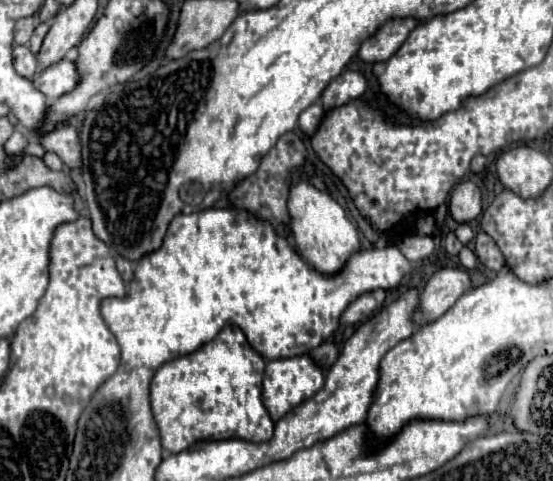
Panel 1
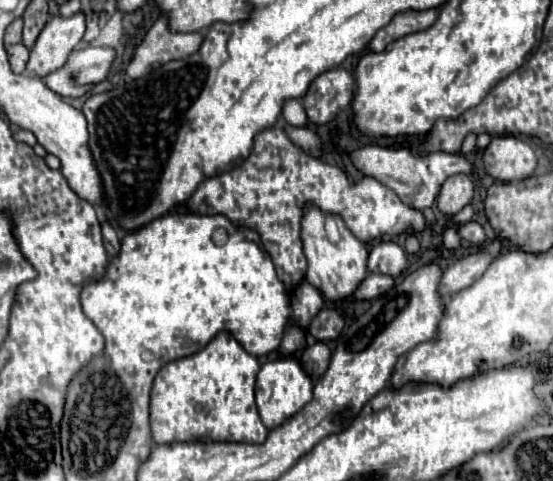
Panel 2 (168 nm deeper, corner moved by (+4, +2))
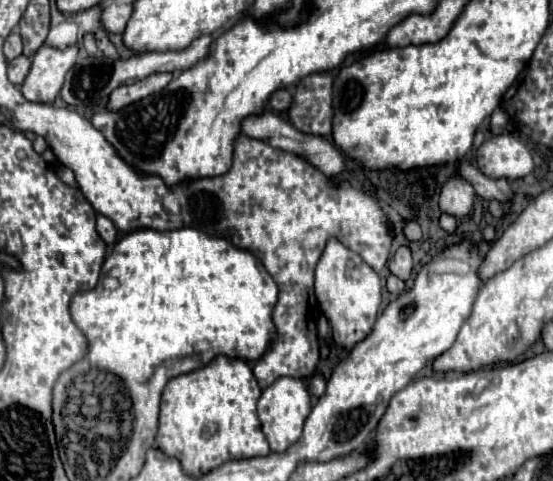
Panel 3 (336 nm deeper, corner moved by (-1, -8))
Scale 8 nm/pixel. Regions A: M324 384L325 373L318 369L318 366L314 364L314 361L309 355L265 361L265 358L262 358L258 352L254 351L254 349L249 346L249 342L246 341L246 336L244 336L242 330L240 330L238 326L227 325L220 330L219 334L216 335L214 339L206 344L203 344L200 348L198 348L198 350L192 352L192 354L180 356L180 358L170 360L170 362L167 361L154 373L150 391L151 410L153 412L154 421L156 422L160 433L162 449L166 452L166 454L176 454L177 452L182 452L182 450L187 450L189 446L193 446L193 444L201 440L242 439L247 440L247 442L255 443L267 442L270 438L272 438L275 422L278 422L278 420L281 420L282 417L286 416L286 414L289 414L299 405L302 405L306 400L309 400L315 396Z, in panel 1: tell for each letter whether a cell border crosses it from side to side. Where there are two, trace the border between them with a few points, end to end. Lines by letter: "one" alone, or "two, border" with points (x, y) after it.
A: two, border (267, 361), (262, 374), (261, 402), (274, 422)

